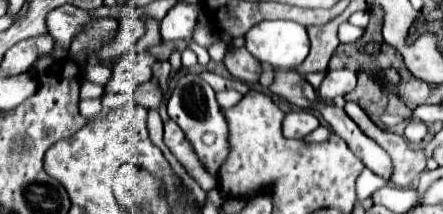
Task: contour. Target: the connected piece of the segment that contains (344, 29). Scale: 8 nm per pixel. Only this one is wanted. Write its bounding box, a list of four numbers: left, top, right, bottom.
[339,23,363,44]

